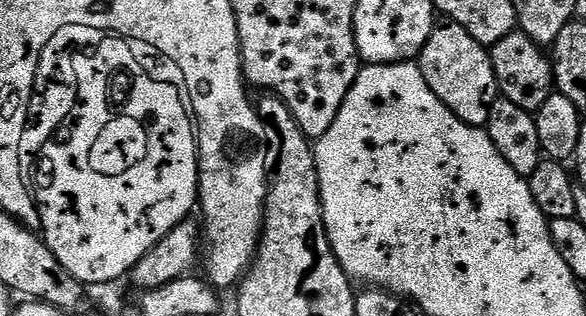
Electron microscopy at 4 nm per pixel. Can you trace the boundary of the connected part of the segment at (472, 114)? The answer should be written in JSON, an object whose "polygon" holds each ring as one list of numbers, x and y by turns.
{"polygon":[[444,20,436,24,429,35,423,50,419,52,417,64,421,75,425,75,425,83,467,125,486,126,489,111,496,97,500,96,499,85,495,82,495,72,491,62,491,54,465,27]]}

